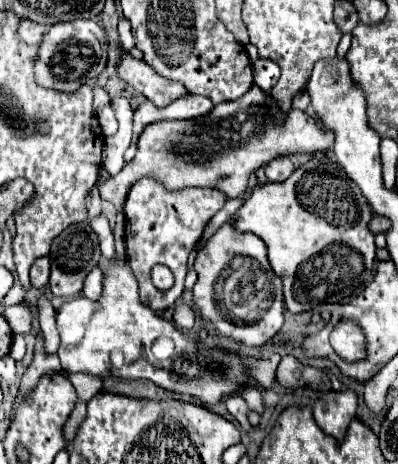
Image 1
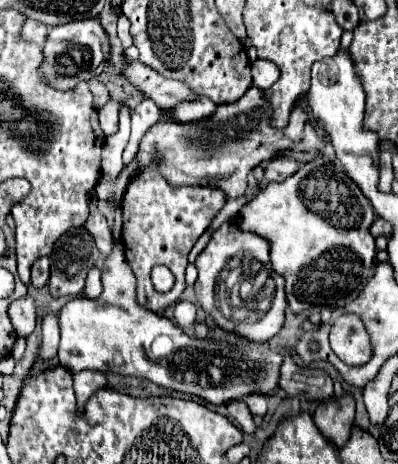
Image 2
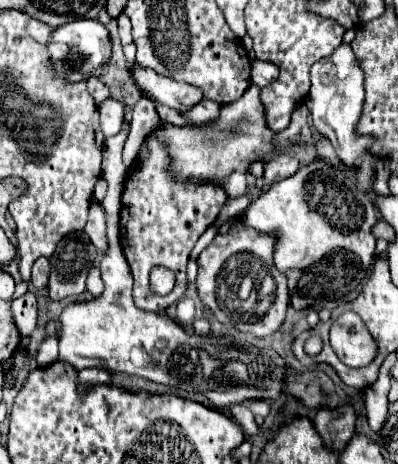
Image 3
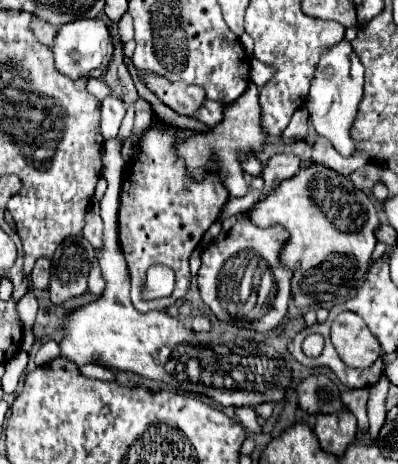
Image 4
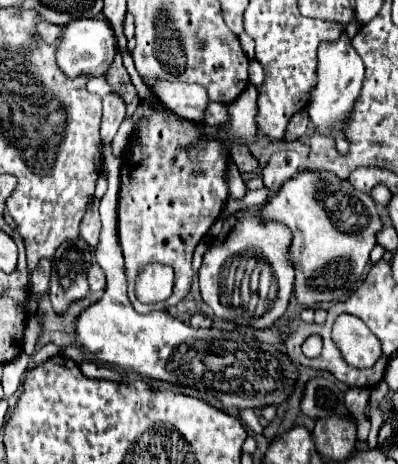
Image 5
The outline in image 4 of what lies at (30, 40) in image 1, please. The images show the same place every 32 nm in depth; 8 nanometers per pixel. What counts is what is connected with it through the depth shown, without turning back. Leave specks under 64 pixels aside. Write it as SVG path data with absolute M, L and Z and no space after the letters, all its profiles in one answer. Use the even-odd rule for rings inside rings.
M34 20L34 22L32 22L32 32L34 32L34 36L36 36L42 44L52 46L54 36L56 36L56 30L58 30L56 26L52 26L52 24L44 22L44 20Z

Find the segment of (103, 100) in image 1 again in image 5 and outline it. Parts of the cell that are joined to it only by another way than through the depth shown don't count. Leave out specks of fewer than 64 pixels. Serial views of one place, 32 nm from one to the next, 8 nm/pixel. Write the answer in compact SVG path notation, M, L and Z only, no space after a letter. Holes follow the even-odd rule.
M90 76L90 80L88 80L88 92L94 92L98 96L106 96L112 90L110 90L110 86L108 86L108 82L106 82L104 76Z

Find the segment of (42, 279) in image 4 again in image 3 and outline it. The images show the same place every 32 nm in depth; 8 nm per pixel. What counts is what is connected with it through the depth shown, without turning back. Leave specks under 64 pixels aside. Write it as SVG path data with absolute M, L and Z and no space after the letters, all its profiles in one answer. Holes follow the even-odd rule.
M38 258L34 268L32 268L32 284L34 284L34 288L42 290L48 284L48 276L50 276L50 262L48 262L48 258Z

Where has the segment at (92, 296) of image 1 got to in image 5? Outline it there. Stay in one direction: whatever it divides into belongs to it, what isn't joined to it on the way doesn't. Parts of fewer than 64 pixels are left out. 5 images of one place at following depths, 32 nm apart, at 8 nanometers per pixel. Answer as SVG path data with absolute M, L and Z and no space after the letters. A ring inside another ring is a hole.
M92 264L88 268L88 284L90 284L90 290L92 292L98 292L98 290L104 290L106 286L106 276L102 272L102 268L98 264Z

